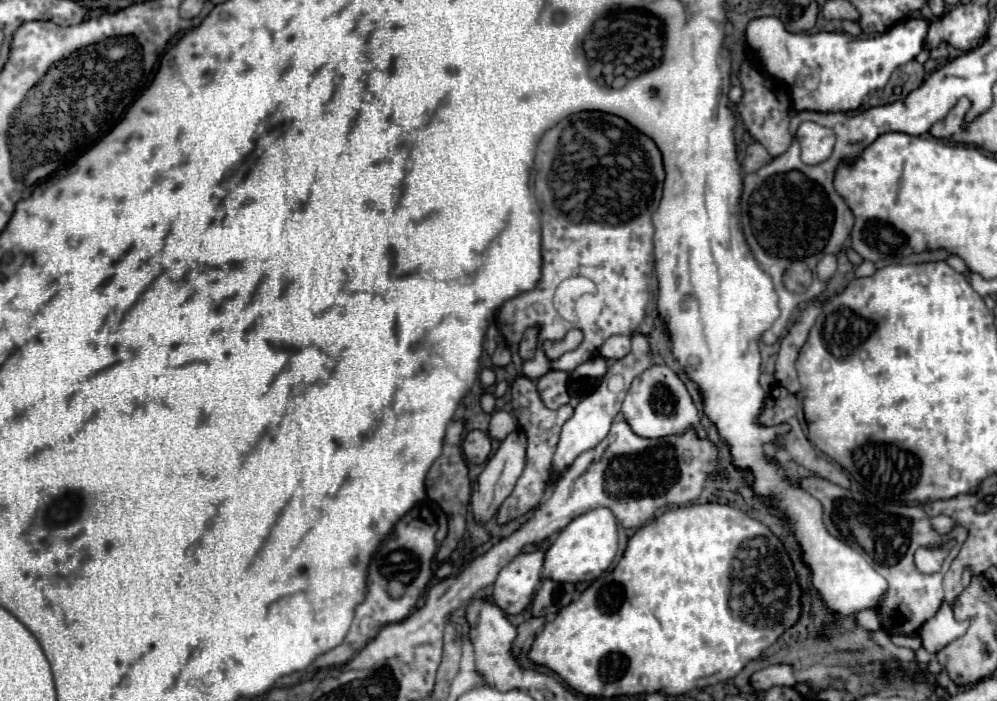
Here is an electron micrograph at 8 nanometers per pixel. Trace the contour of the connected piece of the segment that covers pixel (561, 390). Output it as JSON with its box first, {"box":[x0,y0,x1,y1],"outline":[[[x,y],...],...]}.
{"box":[538,372,568,408],"outline":[[[548,372],[538,380],[538,390],[542,396],[542,402],[548,408],[558,408],[562,404],[568,404],[568,392],[566,392],[566,380],[568,376],[564,372]]]}

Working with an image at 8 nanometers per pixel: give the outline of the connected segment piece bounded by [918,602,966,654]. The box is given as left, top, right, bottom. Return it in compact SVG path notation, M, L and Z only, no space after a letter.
M944 602L934 618L924 622L918 630L922 638L922 648L930 654L940 652L944 646L948 646L952 640L962 636L966 632L966 624L956 622L952 616L952 606Z

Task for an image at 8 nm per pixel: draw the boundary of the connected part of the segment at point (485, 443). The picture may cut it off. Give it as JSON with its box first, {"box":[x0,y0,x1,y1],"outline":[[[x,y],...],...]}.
{"box":[464,430,490,464],"outline":[[[474,430],[466,436],[464,440],[464,454],[468,456],[468,460],[472,464],[482,464],[488,460],[488,454],[490,454],[490,438],[488,434],[480,432],[480,430]]]}

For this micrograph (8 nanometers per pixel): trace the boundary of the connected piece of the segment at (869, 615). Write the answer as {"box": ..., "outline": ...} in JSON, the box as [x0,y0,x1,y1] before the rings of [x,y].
{"box":[852,610,880,630],"outline":[[[860,610],[860,612],[852,614],[852,620],[862,630],[878,630],[880,628],[880,620],[878,620],[878,614],[874,610]]]}

